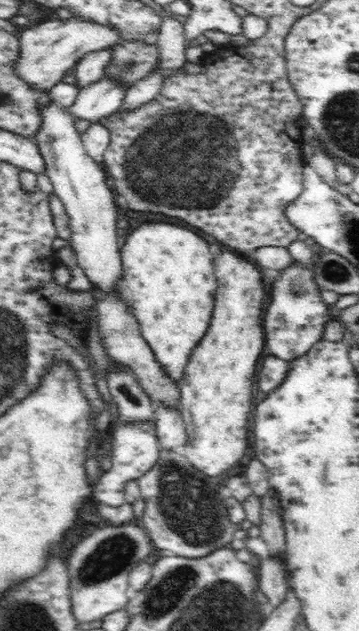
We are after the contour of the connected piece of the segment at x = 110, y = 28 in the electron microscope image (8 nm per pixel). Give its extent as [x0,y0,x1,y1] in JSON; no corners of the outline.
[18,17,124,89]

